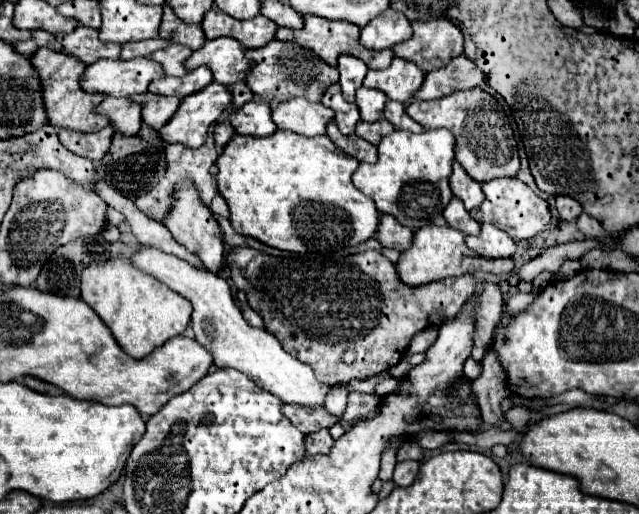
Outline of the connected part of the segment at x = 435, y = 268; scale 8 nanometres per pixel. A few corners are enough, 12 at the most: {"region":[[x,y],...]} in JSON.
{"region":[[430,225],[396,263],[418,287],[474,271],[504,275],[512,259],[480,257],[462,231]]}

